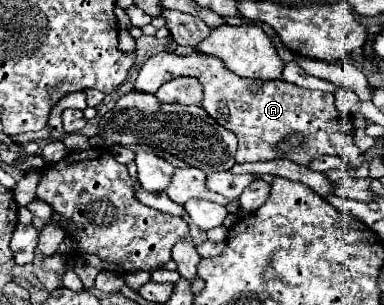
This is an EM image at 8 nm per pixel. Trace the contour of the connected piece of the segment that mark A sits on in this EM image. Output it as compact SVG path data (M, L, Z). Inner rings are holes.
M159 52L151 56L139 70L139 76L133 84L133 90L155 94L161 84L175 76L197 76L205 86L205 98L201 106L227 130L233 130L239 138L239 148L235 154L237 162L257 162L271 160L277 156L273 150L275 144L285 138L289 132L305 132L307 144L299 150L299 156L293 154L297 164L307 166L323 154L337 154L349 166L359 166L363 162L361 150L353 144L353 122L343 118L335 106L335 96L319 90L307 90L285 80L251 80L233 74L225 64L215 56L193 54L177 56L169 52Z

